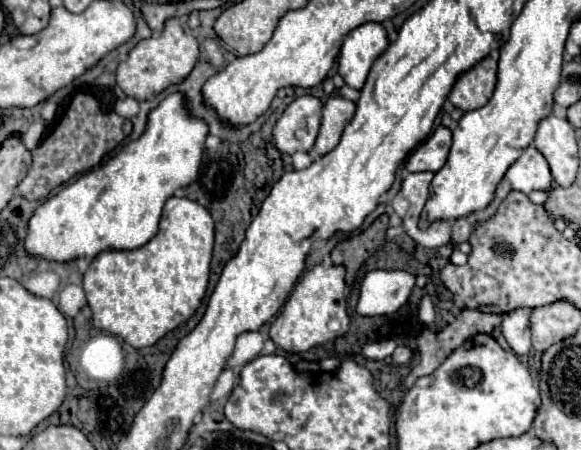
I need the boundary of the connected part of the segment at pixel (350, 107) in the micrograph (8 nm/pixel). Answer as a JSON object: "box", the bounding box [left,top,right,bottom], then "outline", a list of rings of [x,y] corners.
{"box":[314,95,356,155],"outline":[[[330,95],[326,105],[324,105],[324,113],[322,113],[322,127],[314,145],[314,151],[318,155],[326,155],[328,151],[332,151],[338,141],[340,135],[346,127],[346,123],[354,117],[356,113],[356,103],[350,99],[340,101],[340,95]]]}

